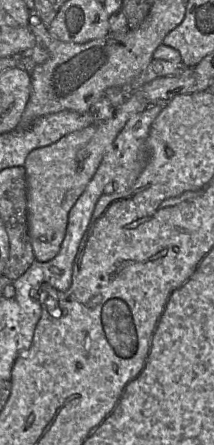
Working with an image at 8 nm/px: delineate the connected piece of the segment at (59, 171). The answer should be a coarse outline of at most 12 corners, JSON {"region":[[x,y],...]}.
{"region":[[109,120],[34,149],[23,166],[35,260],[50,261],[69,211],[126,122]]}

